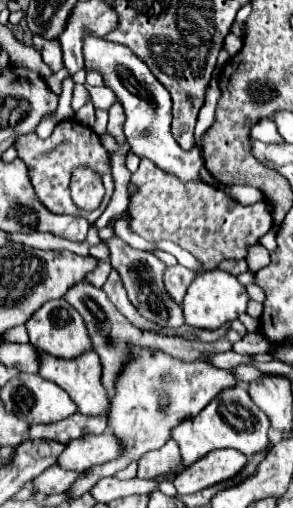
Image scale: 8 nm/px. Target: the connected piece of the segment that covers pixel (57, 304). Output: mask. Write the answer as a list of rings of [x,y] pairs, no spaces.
[[[64,298],[50,300],[40,310],[36,310],[32,314],[32,318],[26,322],[26,330],[28,330],[32,346],[36,346],[52,356],[58,356],[58,358],[76,358],[82,352],[92,348],[90,338],[88,338],[88,330],[84,328],[84,320]]]

